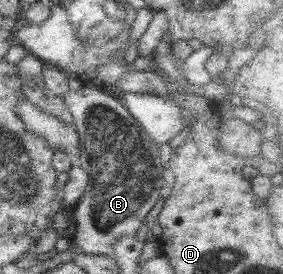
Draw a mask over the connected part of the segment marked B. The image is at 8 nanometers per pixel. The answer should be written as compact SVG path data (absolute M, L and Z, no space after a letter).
M93 84L84 85L78 91L69 90L63 103L73 118L73 128L78 135L80 168L89 179L84 194L73 210L74 237L69 240L71 246L78 248L80 253L112 257L112 242L134 234L159 199L158 192L165 184L161 176L165 165L158 160L159 154L154 154L158 152L158 146L138 127L137 120L124 108L121 101L104 90L99 91Z

